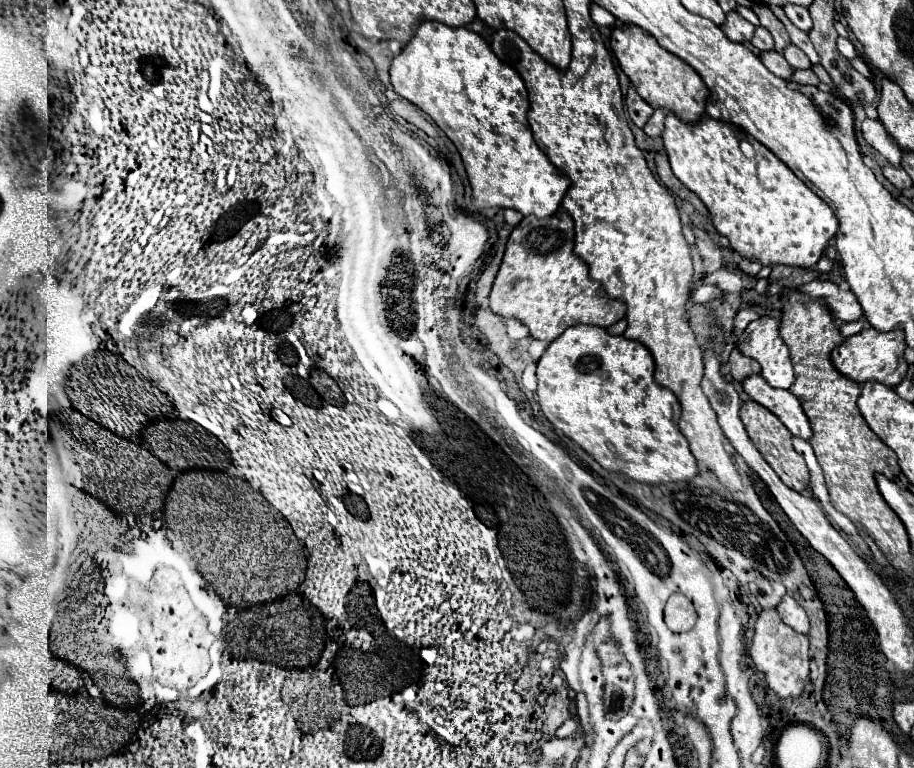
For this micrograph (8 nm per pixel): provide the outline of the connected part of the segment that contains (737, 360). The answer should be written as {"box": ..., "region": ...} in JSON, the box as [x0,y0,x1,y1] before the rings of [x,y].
{"box":[728,349,760,383],"region":[[[734,349],[730,353],[728,365],[730,365],[730,375],[734,377],[734,381],[740,381],[740,383],[750,375],[758,375],[760,373],[760,365],[750,357],[744,357],[738,349]]]}

